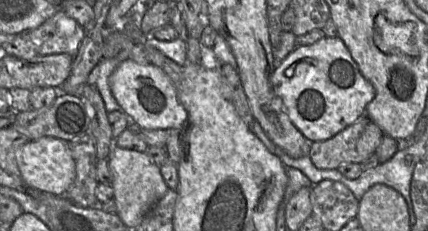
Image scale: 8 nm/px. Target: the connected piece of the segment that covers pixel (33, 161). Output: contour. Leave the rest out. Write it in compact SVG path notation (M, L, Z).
M41 137L36 140L29 140L17 149L16 160L21 178L26 186L56 196L65 196L76 178L75 161L68 142L58 138Z

